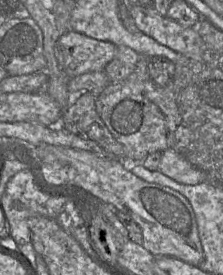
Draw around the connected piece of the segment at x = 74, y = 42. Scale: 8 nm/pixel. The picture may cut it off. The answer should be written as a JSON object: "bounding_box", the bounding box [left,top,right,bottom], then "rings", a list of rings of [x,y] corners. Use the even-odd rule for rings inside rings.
{"bounding_box":[59,30,117,79],"rings":[[[72,30],[61,36],[59,45],[69,79],[88,72],[104,71],[117,48],[111,42],[96,40]]]}

